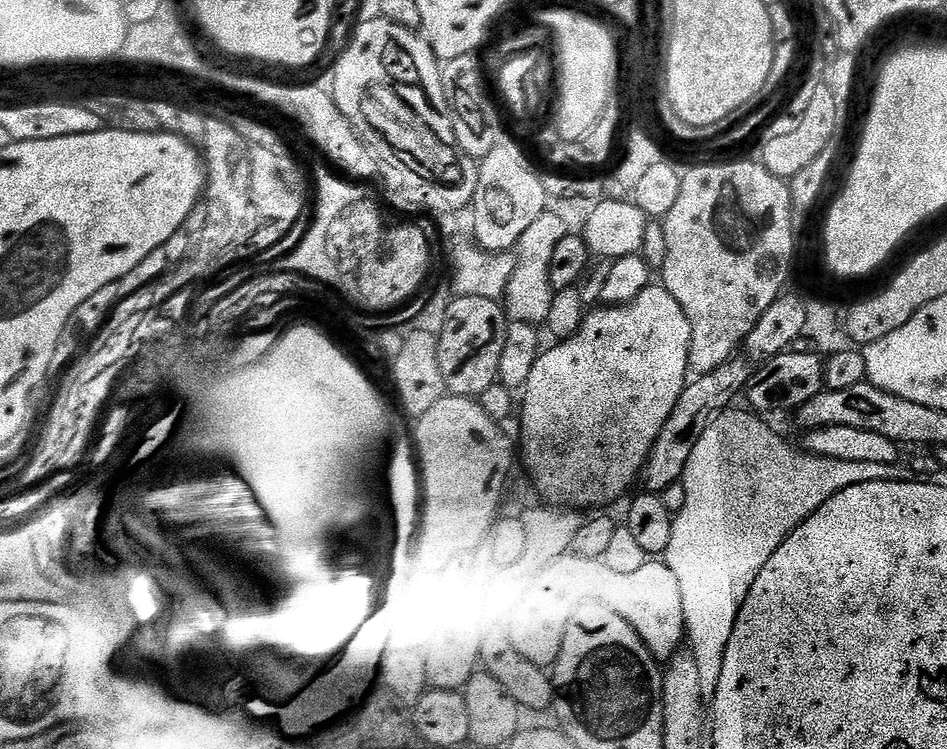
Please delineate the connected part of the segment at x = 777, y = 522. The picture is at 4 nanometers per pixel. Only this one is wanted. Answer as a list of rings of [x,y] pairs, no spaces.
[[[725,410],[719,416],[712,419],[710,426],[706,426],[706,434],[702,434],[702,438],[698,438],[694,450],[690,454],[690,462],[686,462],[686,470],[682,477],[682,483],[686,490],[686,506],[682,506],[680,512],[674,516],[674,534],[670,538],[670,546],[666,553],[666,562],[670,566],[670,570],[674,570],[674,574],[678,577],[678,586],[682,590],[682,606],[685,627],[685,637],[690,655],[694,658],[698,667],[698,674],[701,675],[702,698],[706,704],[710,704],[716,696],[718,681],[722,676],[723,658],[725,657],[726,645],[730,642],[730,636],[733,634],[734,622],[737,621],[738,612],[742,608],[742,603],[746,600],[746,595],[750,594],[750,586],[754,586],[754,578],[758,578],[758,574],[762,574],[762,566],[766,566],[766,562],[770,562],[770,557],[774,555],[774,550],[778,550],[778,546],[782,546],[782,542],[786,542],[786,538],[797,528],[802,522],[806,522],[806,518],[810,518],[810,514],[814,514],[814,510],[818,510],[818,506],[822,506],[822,502],[826,502],[830,498],[834,498],[834,494],[838,494],[838,490],[846,490],[846,486],[858,486],[862,482],[910,482],[917,483],[918,476],[912,468],[903,468],[903,463],[887,465],[885,463],[873,462],[846,462],[837,458],[816,456],[812,452],[807,452],[803,447],[795,448],[792,444],[787,444],[770,425],[767,424],[763,415],[757,414],[755,411],[736,412],[737,410]]]

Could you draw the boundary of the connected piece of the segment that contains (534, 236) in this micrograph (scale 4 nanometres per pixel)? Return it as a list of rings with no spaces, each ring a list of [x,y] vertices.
[[[545,211],[544,215],[522,234],[519,244],[514,251],[516,253],[516,265],[514,266],[514,278],[510,278],[510,286],[504,291],[502,307],[509,321],[530,323],[535,326],[544,326],[547,315],[550,314],[550,306],[554,295],[552,287],[552,259],[554,250],[562,238],[570,234],[566,223],[554,214]]]

